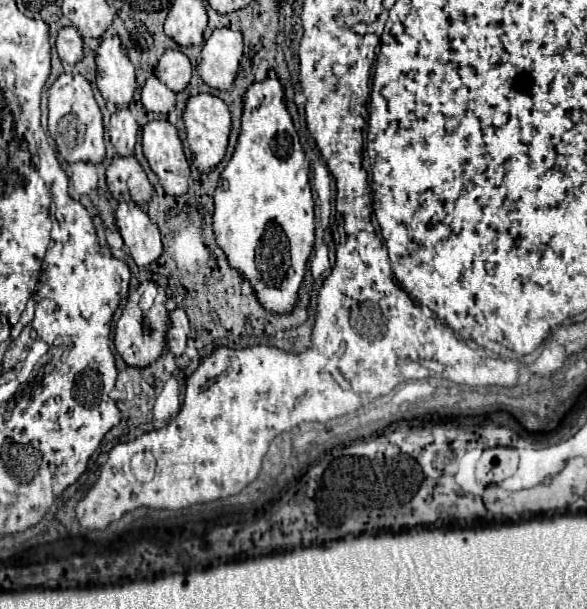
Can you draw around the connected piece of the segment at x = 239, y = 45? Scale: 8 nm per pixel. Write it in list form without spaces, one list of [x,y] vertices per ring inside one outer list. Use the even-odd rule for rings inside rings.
[[[217,27],[205,41],[197,71],[215,89],[231,89],[243,57],[243,35],[231,27]]]

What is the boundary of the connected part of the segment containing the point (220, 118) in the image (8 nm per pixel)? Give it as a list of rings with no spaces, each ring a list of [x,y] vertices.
[[[197,93],[189,97],[185,111],[183,111],[183,123],[187,129],[189,147],[193,151],[193,165],[199,171],[209,171],[215,165],[219,165],[225,155],[227,139],[231,131],[231,115],[229,115],[229,107],[225,105],[225,101],[211,93]]]

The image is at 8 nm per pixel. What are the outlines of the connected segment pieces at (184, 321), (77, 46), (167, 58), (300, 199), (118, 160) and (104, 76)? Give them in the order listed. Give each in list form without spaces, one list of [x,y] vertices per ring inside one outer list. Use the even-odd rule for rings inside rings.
[[[175,307],[169,311],[169,331],[167,331],[167,345],[173,355],[181,355],[185,349],[185,341],[189,335],[189,319],[183,307]]]
[[[63,27],[57,35],[57,53],[61,61],[67,61],[69,65],[77,63],[83,57],[83,41],[75,27]]]
[[[167,49],[163,57],[159,59],[159,65],[155,69],[157,79],[161,79],[171,91],[183,91],[191,79],[191,61],[185,53],[179,49]]]
[[[271,75],[255,81],[243,95],[243,121],[235,153],[221,173],[219,187],[215,189],[215,213],[213,231],[217,245],[225,251],[231,267],[247,277],[257,293],[257,299],[265,309],[275,313],[287,313],[295,307],[299,287],[305,275],[307,257],[313,251],[313,193],[309,187],[309,161],[305,159],[299,135],[293,127],[293,119],[285,105],[285,89],[279,77]],[[255,271],[259,271],[261,281],[255,281]]]
[[[113,157],[107,167],[107,187],[117,201],[135,201],[137,205],[147,203],[153,195],[153,185],[149,183],[143,167],[135,159],[129,157]]]
[[[117,35],[103,37],[95,49],[97,63],[97,87],[105,101],[115,105],[129,105],[133,99],[137,81],[135,67],[127,57],[125,47]]]

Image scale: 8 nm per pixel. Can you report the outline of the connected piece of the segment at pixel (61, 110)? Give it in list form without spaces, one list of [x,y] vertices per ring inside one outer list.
[[[63,73],[49,87],[49,133],[65,161],[101,163],[105,157],[103,121],[89,81],[79,73]]]

